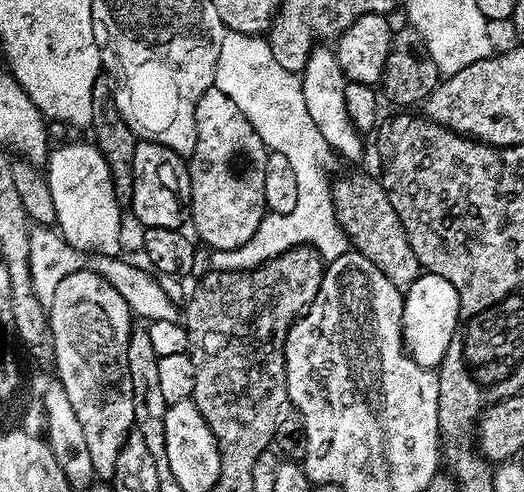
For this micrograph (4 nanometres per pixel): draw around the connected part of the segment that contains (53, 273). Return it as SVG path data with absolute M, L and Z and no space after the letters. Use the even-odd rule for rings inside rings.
M34 226L29 232L30 235L30 275L34 285L34 293L38 297L38 301L44 305L52 303L55 297L55 289L59 289L59 281L63 281L63 277L67 277L71 273L79 273L80 271L93 271L95 274L103 277L111 284L120 295L124 297L129 305L130 312L134 316L140 317L142 320L152 321L155 319L177 319L179 315L178 304L163 289L161 279L156 274L139 269L128 258L114 257L112 255L91 255L87 251L80 251L71 246L53 227Z

